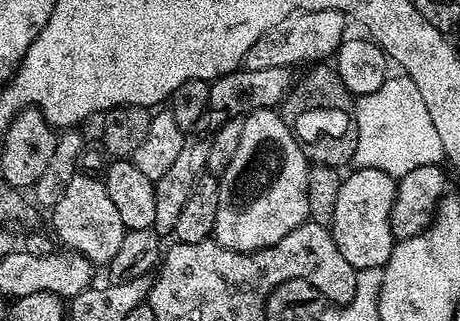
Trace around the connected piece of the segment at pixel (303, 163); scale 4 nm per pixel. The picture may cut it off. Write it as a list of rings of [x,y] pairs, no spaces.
[[[260,108],[243,119],[243,138],[239,150],[231,158],[231,166],[219,178],[219,214],[215,214],[213,236],[218,244],[236,252],[258,252],[291,234],[295,226],[309,219],[307,206],[307,178],[311,164],[298,144],[292,128],[274,109]]]

